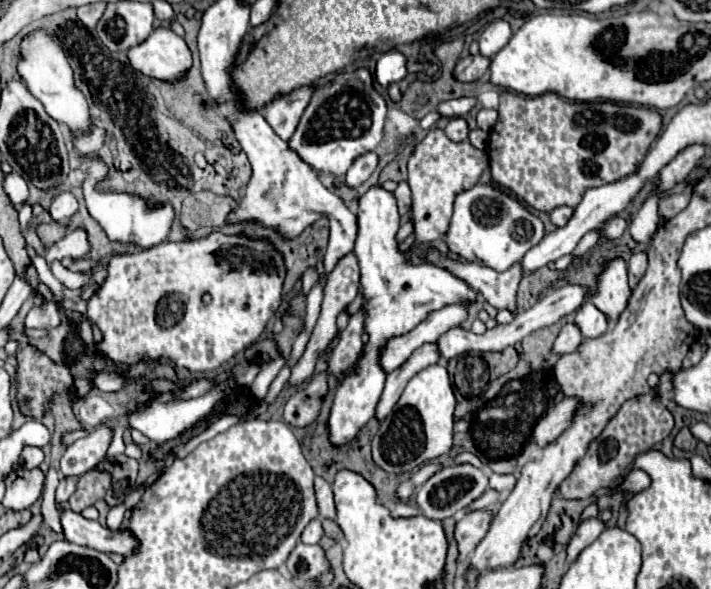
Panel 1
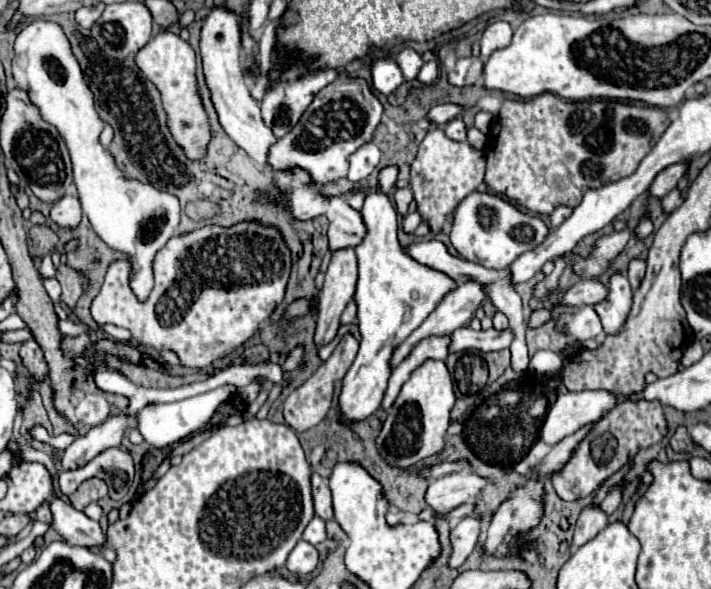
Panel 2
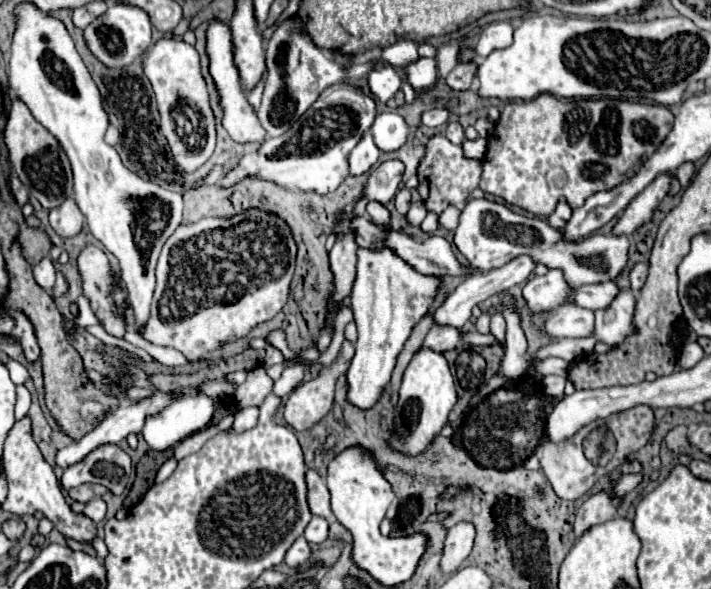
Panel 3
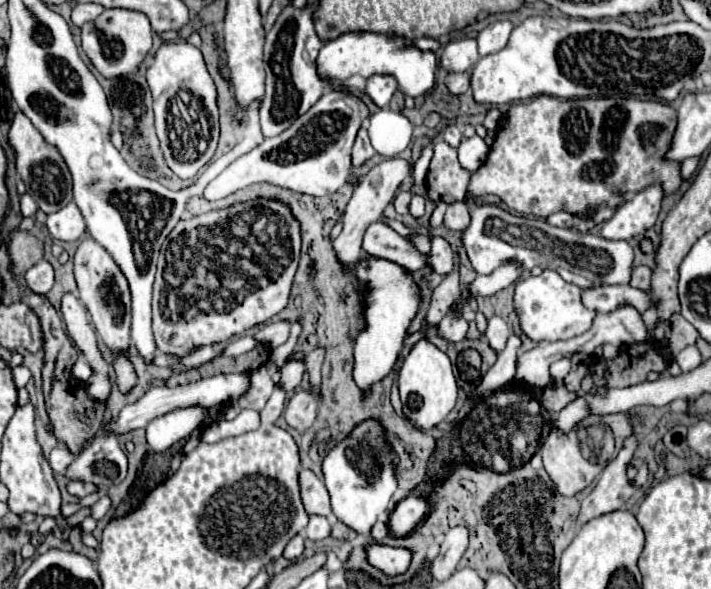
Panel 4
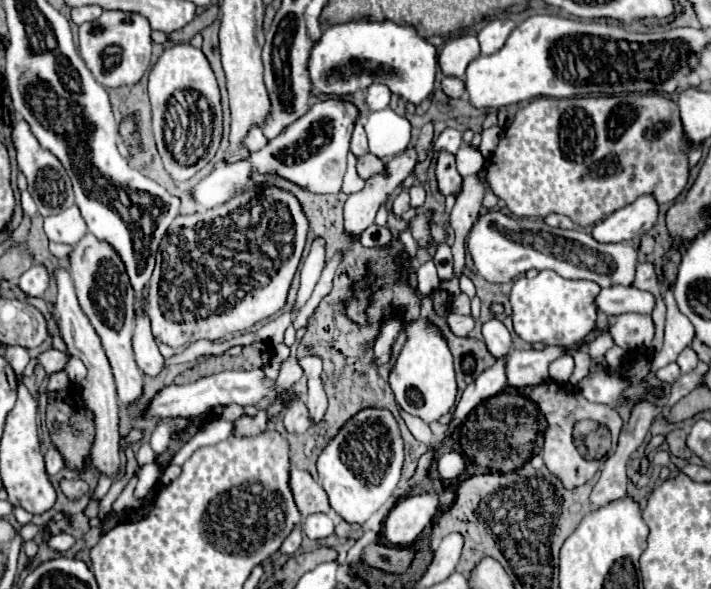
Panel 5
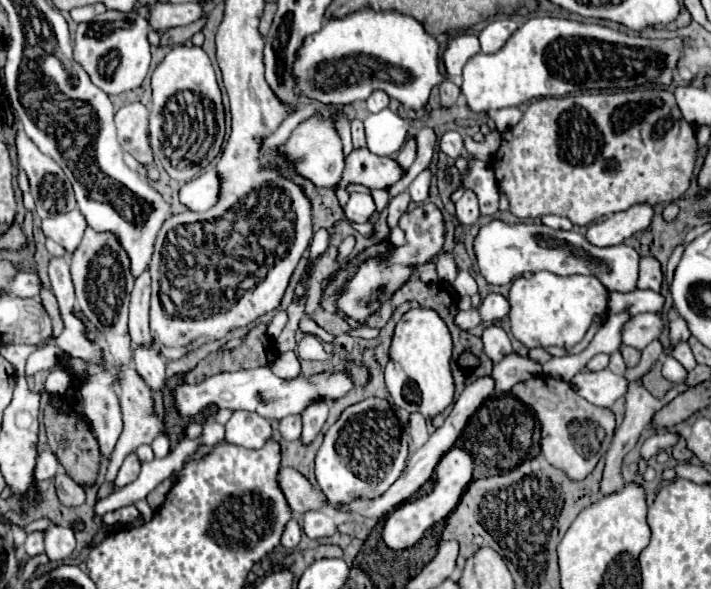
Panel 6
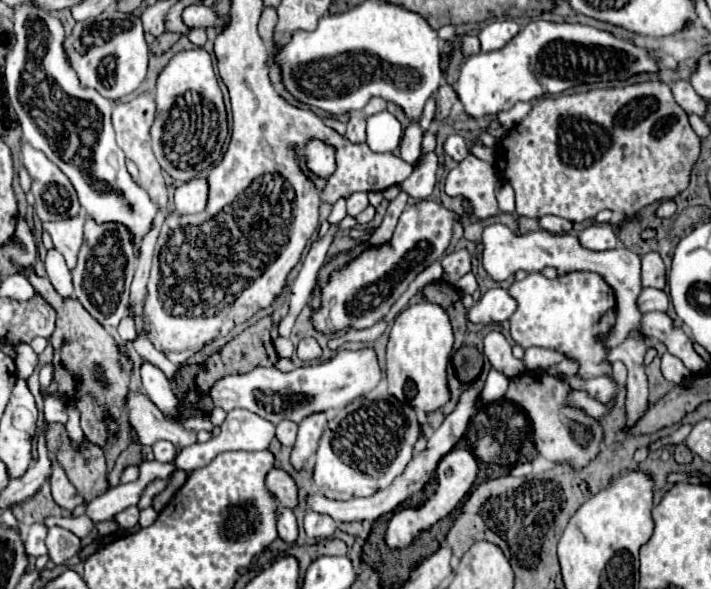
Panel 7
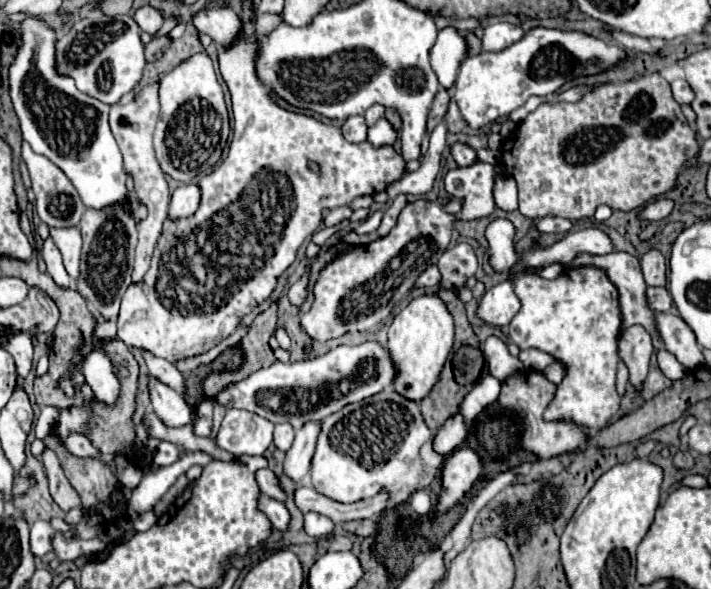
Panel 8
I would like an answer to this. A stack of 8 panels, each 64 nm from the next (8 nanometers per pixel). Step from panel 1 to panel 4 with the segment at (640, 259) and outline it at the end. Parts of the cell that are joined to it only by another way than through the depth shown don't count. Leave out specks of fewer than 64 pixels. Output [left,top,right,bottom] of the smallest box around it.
[630,266,652,292]

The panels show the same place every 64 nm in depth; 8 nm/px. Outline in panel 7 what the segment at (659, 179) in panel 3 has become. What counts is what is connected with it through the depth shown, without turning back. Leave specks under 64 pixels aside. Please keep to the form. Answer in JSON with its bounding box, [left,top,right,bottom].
[576,224,620,250]

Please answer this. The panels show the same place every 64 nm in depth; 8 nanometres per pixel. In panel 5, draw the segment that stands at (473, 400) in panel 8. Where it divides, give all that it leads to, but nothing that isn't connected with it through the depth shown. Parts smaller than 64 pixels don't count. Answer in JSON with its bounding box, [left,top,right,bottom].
[506,346,564,388]

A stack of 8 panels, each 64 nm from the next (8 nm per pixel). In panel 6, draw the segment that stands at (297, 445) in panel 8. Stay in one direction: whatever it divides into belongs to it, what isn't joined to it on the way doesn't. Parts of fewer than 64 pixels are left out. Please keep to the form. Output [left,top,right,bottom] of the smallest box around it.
[302,402,328,444]

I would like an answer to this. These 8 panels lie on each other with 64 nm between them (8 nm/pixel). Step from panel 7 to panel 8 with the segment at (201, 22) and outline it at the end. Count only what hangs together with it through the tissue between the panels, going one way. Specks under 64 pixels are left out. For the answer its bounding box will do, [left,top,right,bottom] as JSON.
[194,8,242,48]

